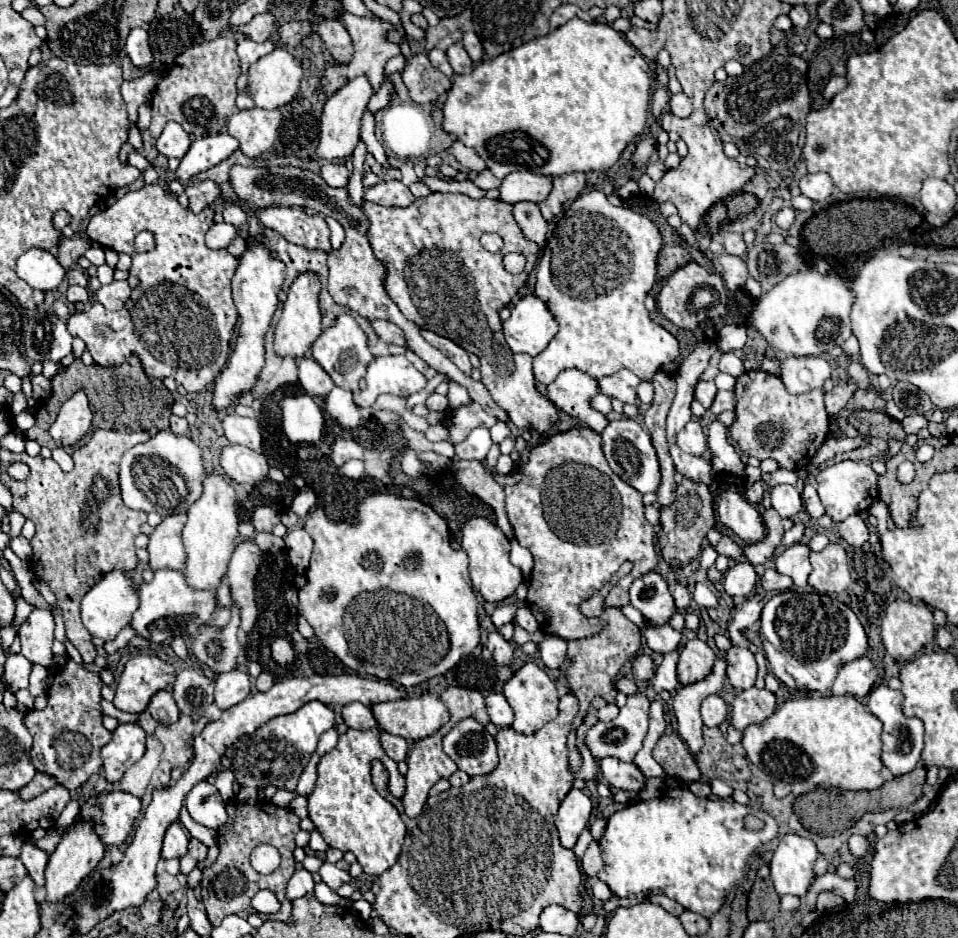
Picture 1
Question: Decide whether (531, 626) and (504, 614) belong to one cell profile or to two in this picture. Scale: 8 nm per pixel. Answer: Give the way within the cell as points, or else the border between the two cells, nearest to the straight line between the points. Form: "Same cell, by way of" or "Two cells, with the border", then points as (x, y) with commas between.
Two cells, with the border (514, 623), (514, 613), (517, 611), (517, 608), (521, 608), (521, 606), (527, 605)

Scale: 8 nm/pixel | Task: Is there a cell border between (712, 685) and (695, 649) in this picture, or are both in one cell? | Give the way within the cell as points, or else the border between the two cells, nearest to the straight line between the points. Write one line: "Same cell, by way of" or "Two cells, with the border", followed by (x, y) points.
Two cells, with the border (680, 685), (688, 686), (689, 684), (694, 684), (695, 682), (700, 682), (701, 680), (704, 680), (713, 671), (716, 659), (719, 657), (719, 654)

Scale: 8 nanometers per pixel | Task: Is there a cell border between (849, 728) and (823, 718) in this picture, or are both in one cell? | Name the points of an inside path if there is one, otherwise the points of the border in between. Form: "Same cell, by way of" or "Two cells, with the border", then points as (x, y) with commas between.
Same cell, by way of (836, 720)

